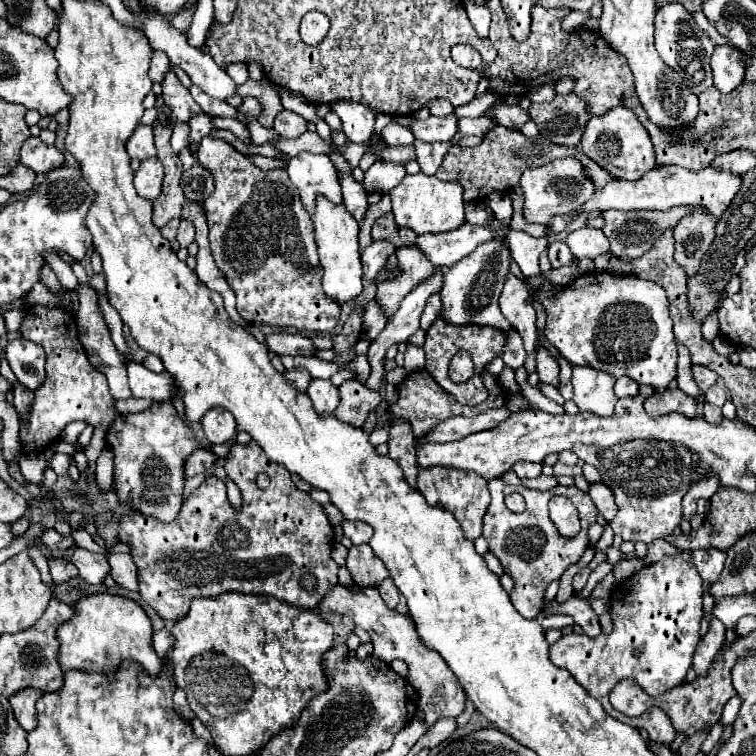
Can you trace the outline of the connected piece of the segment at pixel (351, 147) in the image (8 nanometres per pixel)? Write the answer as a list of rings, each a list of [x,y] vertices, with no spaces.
[[[348,142],[344,148],[340,148],[340,152],[346,156],[346,160],[350,162],[352,168],[358,166],[364,150],[366,150],[366,144],[354,144],[354,142]]]

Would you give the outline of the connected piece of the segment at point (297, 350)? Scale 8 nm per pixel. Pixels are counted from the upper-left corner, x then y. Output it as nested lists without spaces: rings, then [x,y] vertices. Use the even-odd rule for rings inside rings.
[[[276,332],[266,336],[266,342],[274,354],[290,354],[290,356],[316,356],[316,346],[312,344],[312,338],[300,336],[300,334],[286,334]]]

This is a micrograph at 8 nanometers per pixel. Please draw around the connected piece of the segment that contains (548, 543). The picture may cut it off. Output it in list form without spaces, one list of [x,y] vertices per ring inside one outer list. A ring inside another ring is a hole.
[[[492,478],[488,482],[488,488],[490,488],[490,496],[492,496],[492,502],[488,506],[488,512],[484,516],[484,538],[488,540],[490,544],[490,552],[500,560],[500,564],[504,566],[504,570],[510,574],[510,578],[514,580],[514,590],[510,594],[512,598],[512,604],[514,608],[524,616],[524,618],[534,618],[540,614],[540,608],[542,608],[542,602],[544,602],[544,592],[548,588],[550,582],[554,580],[560,580],[560,576],[564,574],[564,570],[570,566],[570,564],[576,564],[578,558],[582,556],[582,552],[590,546],[590,538],[588,538],[588,526],[596,522],[596,516],[598,516],[598,510],[592,502],[592,498],[578,490],[576,486],[554,486],[552,490],[530,490],[530,488],[524,488],[524,486],[518,486],[518,488],[510,488],[506,484],[500,482],[500,478]],[[512,490],[520,492],[524,498],[526,498],[526,510],[522,514],[516,514],[516,512],[510,512],[504,504],[504,498],[506,494],[510,494]],[[554,494],[560,494],[560,496],[566,496],[572,500],[572,504],[578,508],[580,512],[580,520],[582,520],[582,530],[576,538],[568,540],[568,538],[562,538],[550,516],[548,516],[548,500],[554,496]]]

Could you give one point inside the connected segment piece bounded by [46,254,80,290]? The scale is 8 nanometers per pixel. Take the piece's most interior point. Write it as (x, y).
(63, 272)

